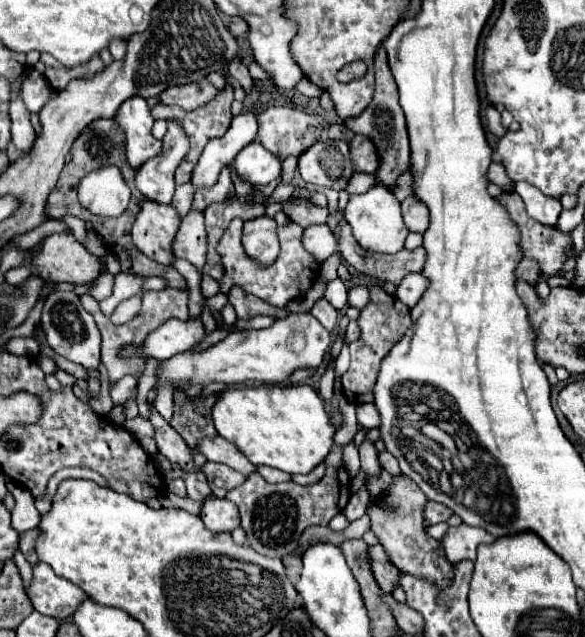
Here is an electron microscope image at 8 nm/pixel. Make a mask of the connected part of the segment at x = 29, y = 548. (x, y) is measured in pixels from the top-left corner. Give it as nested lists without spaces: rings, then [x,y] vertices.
[[[29,530],[29,532],[23,532],[21,540],[19,540],[19,550],[23,552],[23,556],[27,558],[27,562],[31,566],[35,566],[39,562],[37,554],[35,554],[35,540],[37,540],[37,536],[39,536],[37,530]]]

